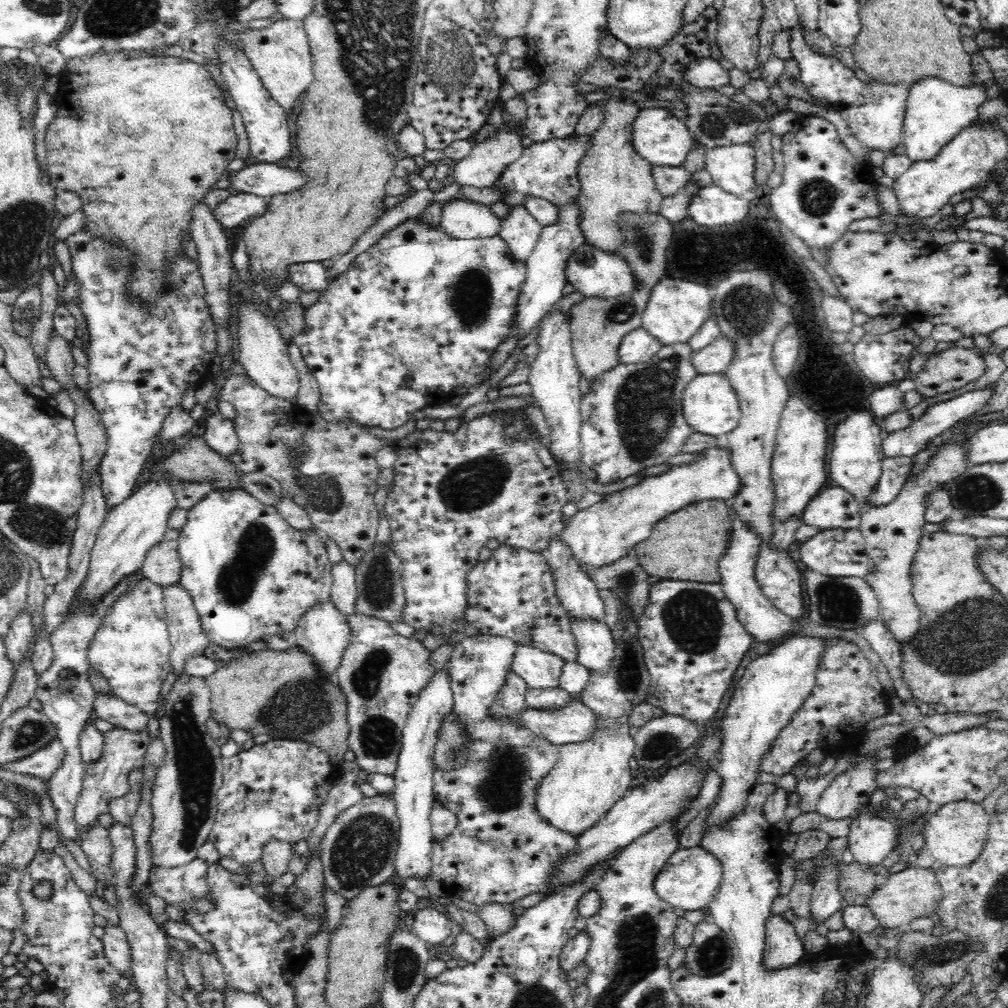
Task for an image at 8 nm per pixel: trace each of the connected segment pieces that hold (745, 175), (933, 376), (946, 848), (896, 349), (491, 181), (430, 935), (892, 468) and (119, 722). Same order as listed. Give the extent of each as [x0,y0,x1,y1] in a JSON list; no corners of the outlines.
[[705,143,759,197],[911,345,984,398],[924,801,990,866],[852,325,914,386],[450,125,526,188],[412,908,453,947],[870,456,912,507],[93,693,148,732]]

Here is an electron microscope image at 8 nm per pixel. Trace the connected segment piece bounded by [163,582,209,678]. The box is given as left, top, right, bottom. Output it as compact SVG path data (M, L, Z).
M180 582L165 586L163 593L166 623L172 643L170 665L178 678L183 675L186 660L202 655L209 642L192 597Z

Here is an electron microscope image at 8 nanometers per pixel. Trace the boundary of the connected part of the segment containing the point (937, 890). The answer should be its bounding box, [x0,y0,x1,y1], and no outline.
[865,865,942,930]

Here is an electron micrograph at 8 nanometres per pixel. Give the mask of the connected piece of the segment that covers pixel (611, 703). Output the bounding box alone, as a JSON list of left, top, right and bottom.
[536,589,650,837]

